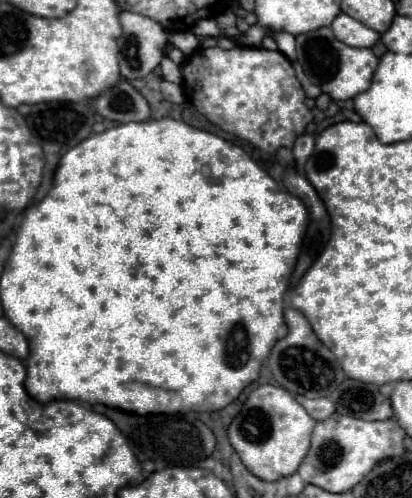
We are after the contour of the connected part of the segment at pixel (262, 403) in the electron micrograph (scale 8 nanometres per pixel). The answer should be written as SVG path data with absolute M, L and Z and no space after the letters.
M262 384L250 392L240 414L228 426L228 440L244 466L258 478L274 482L298 470L310 446L316 420L282 386Z

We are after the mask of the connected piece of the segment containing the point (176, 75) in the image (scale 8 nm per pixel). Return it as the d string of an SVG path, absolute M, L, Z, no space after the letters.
M164 56L164 60L162 60L160 66L162 66L162 78L166 78L166 80L170 80L170 82L176 82L176 84L182 84L182 82L184 82L180 66L174 64L168 56Z

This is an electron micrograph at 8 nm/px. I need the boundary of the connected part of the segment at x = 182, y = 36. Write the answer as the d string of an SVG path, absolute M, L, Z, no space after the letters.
M186 30L186 32L174 32L170 36L170 44L174 44L176 48L180 48L186 56L190 56L194 50L198 50L198 40L196 40L196 36L190 30Z

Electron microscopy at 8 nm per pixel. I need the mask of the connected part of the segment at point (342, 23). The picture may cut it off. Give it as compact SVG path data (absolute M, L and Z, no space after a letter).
M338 14L330 28L340 42L356 48L372 48L380 38L380 34L376 34L372 28L350 18L348 14Z

